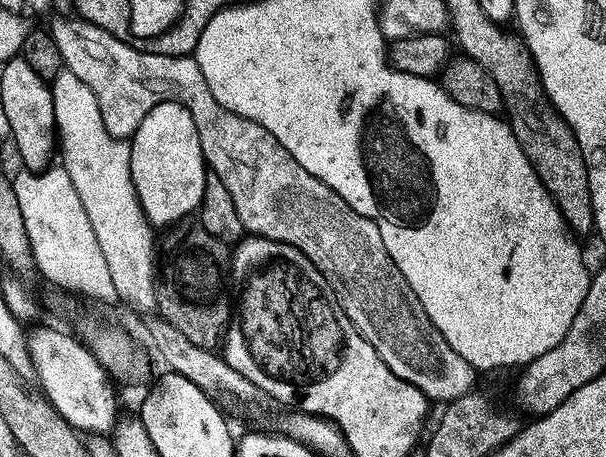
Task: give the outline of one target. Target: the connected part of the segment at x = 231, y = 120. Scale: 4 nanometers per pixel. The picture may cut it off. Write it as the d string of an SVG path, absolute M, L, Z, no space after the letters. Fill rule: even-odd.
M70 16L68 20L56 20L50 25L50 33L60 50L62 56L63 65L67 68L67 71L74 73L78 78L82 78L82 82L86 82L86 86L90 86L92 93L96 95L96 100L100 106L100 112L102 114L102 122L106 126L106 130L113 134L123 133L122 130L132 132L136 129L139 122L142 120L145 114L152 109L153 104L156 103L158 98L172 97L185 104L186 107L192 111L192 117L194 122L198 126L198 134L200 135L200 145L204 151L204 158L209 169L212 168L215 175L225 186L230 190L233 200L236 202L236 209L240 211L240 220L243 222L245 229L249 233L259 234L264 238L271 238L276 242L283 242L292 245L294 248L300 249L313 264L316 265L316 269L324 275L324 279L328 281L329 285L334 289L336 293L336 303L344 309L344 312L348 317L351 318L352 324L360 332L360 335L365 340L370 342L370 346L374 346L374 350L380 355L380 357L387 362L389 370L398 377L399 380L405 380L408 384L413 384L419 392L423 392L425 397L429 401L432 400L444 400L443 402L451 402L458 396L467 396L473 391L472 388L472 375L474 375L474 369L467 360L464 359L463 355L456 348L449 346L435 331L423 332L420 329L420 320L422 316L415 307L414 309L408 305L408 296L410 300L410 289L408 287L408 281L405 280L403 273L398 270L398 266L393 262L391 256L388 255L387 250L384 248L382 242L382 234L378 230L378 226L368 216L364 216L355 207L351 208L346 201L343 200L345 197L341 195L339 191L335 192L332 188L327 188L327 183L324 180L314 178L308 173L307 168L304 167L301 161L297 160L296 157L291 156L288 151L278 142L278 138L274 138L274 134L270 134L264 129L261 124L254 122L253 120L247 120L242 118L238 113L231 112L224 108L223 103L214 94L210 94L210 90L206 86L206 82L202 78L202 64L201 61L193 58L191 55L187 56L154 56L150 52L143 51L139 48L132 48L129 44L125 44L123 40L117 39L116 36L110 35L106 30L102 30L100 26L94 26L93 23L88 23L85 20L81 20L77 17Z

